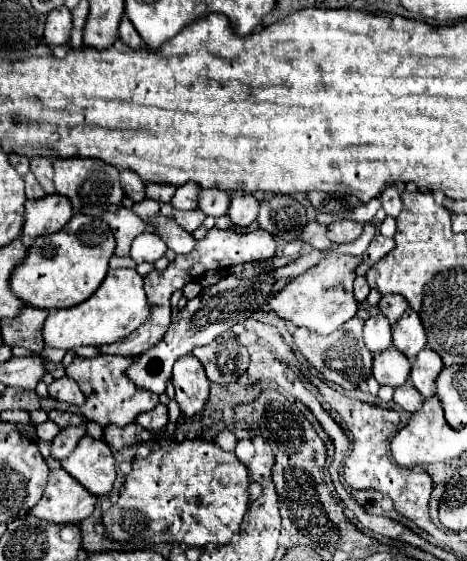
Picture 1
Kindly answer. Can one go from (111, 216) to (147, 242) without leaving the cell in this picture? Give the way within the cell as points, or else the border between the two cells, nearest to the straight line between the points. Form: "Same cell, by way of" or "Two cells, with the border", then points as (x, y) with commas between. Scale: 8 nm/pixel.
Two cells, with the border (130, 256), (131, 246), (134, 242), (134, 239), (138, 237), (138, 235), (145, 233), (149, 229)

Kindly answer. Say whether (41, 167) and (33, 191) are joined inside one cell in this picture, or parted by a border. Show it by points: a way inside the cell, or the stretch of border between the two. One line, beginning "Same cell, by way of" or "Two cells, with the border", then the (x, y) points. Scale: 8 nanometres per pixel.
Two cells, with the border (31, 172), (36, 176), (36, 179), (38, 180), (38, 183), (42, 186), (42, 189), (44, 189), (45, 195)

